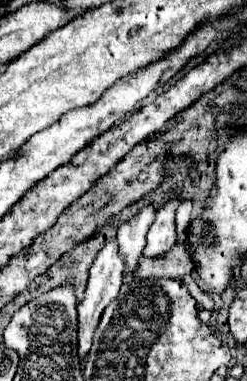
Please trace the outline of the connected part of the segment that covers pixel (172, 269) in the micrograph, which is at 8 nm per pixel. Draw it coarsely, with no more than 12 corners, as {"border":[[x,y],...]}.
{"border":[[189,243],[157,259],[141,257],[137,279],[193,275]]}

